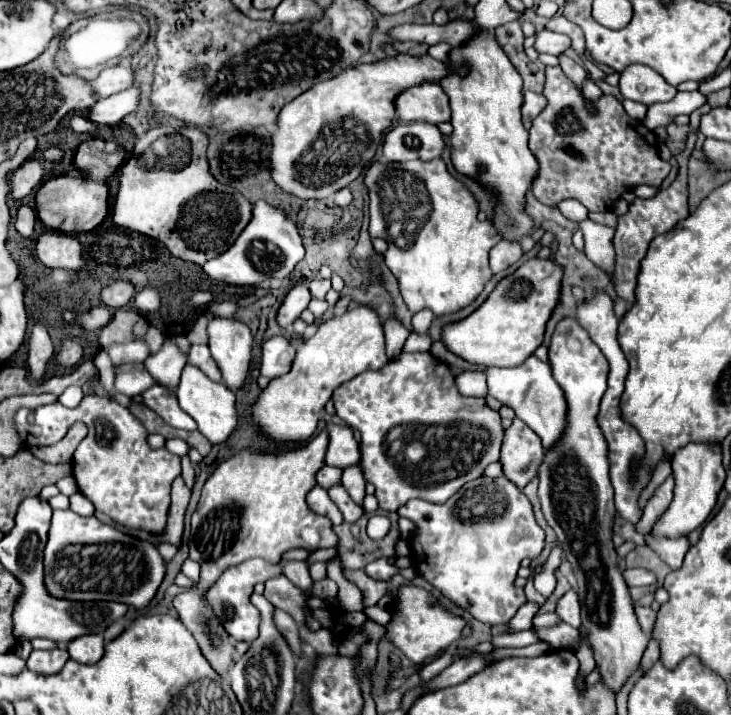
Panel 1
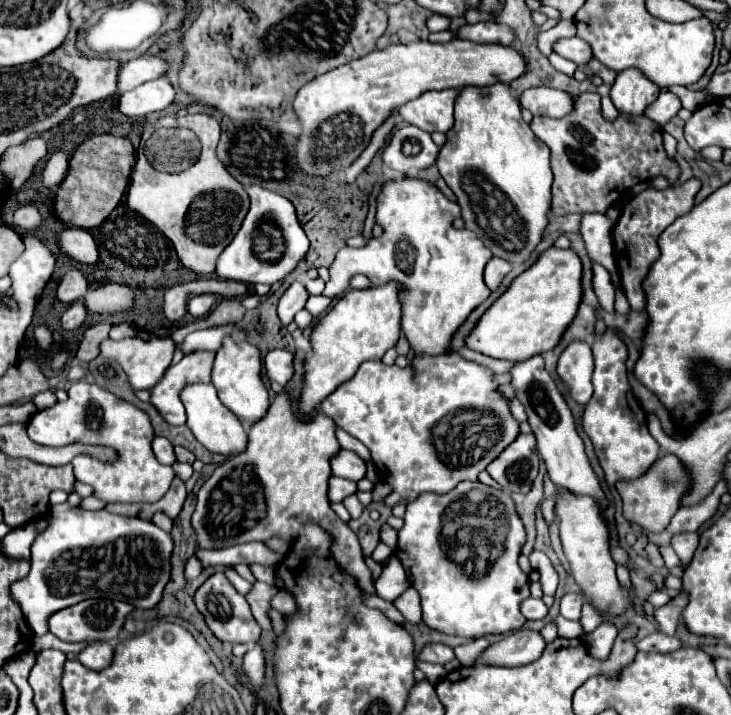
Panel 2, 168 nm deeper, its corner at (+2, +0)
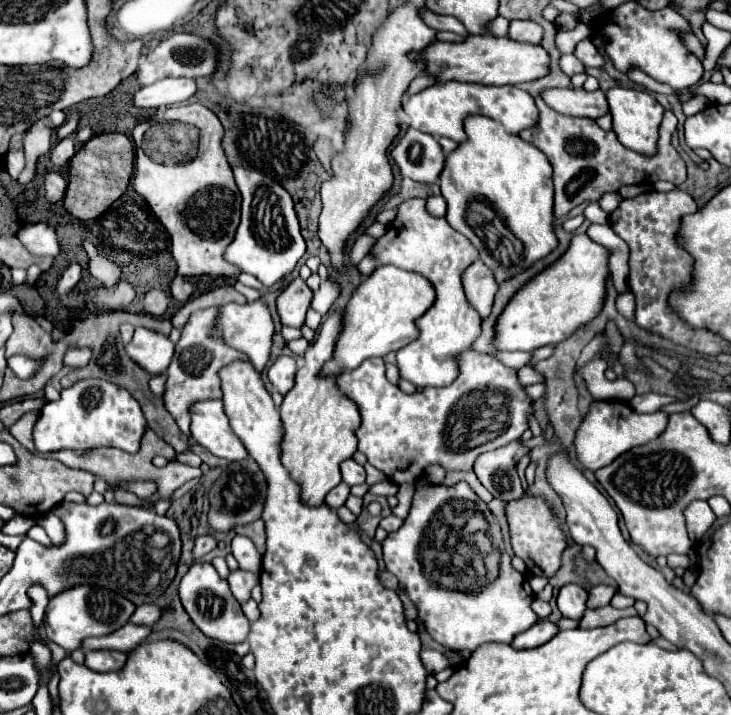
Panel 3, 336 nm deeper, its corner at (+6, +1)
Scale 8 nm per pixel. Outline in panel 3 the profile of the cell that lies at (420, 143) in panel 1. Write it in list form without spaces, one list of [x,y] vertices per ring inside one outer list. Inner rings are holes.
[[[409,127],[393,145],[391,159],[403,177],[411,177],[421,183],[433,183],[443,169],[445,153],[433,135]]]

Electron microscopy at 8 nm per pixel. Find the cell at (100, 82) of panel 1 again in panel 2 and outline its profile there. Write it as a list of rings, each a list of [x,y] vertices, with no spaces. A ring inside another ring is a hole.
[[[155,54],[141,56],[141,58],[125,62],[119,68],[119,84],[117,84],[119,94],[137,88],[143,82],[149,82],[149,80],[155,80],[155,78],[163,78],[167,68],[169,68],[167,60],[163,56],[155,56]]]

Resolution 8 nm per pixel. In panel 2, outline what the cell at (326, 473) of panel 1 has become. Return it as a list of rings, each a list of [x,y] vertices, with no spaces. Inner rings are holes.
[[[333,476],[329,480],[329,498],[331,498],[331,502],[343,502],[347,496],[351,496],[355,492],[357,492],[355,482],[349,482],[349,480],[337,478],[337,476]]]

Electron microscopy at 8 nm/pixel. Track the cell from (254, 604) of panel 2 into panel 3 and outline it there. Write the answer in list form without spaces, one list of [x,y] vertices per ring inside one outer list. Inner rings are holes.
[[[233,571],[229,575],[229,585],[231,585],[231,591],[235,595],[235,599],[239,603],[245,603],[251,599],[251,589],[259,583],[259,575],[257,573],[251,573],[251,571]]]

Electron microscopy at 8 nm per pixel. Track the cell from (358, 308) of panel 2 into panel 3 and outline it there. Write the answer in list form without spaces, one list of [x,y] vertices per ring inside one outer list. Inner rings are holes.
[[[393,265],[377,267],[369,279],[365,279],[349,303],[343,309],[343,327],[335,343],[333,357],[323,365],[321,377],[337,377],[349,369],[359,367],[365,359],[385,357],[391,351],[399,351],[417,337],[415,319],[421,317],[435,301],[433,285],[415,273],[397,269]]]

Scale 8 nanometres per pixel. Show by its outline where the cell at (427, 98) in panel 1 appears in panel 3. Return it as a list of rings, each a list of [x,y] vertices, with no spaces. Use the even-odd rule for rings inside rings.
[[[435,83],[427,89],[423,89],[417,95],[411,95],[405,105],[405,113],[411,117],[411,127],[419,129],[423,133],[429,133],[433,137],[449,137],[457,143],[465,141],[463,131],[463,119],[467,115],[487,115],[491,119],[501,121],[511,133],[519,133],[521,129],[527,129],[537,121],[537,107],[529,93],[505,85],[505,87],[489,87],[489,85],[477,85],[477,83]]]

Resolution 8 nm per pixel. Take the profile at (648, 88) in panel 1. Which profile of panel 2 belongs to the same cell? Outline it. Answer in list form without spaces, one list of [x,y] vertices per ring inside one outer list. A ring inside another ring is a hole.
[[[623,70],[611,86],[609,98],[621,116],[641,116],[659,96],[659,86],[645,78],[639,70]]]

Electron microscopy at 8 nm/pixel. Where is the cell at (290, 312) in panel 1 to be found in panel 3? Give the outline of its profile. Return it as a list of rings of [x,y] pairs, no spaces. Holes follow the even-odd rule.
[[[293,279],[277,297],[277,313],[283,325],[301,327],[305,321],[305,313],[311,305],[311,289],[303,279]]]

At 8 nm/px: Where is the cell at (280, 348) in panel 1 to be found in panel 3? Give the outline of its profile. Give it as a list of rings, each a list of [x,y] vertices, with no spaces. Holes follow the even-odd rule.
[[[277,357],[275,363],[269,367],[267,371],[267,377],[269,381],[273,383],[273,387],[279,391],[279,393],[287,393],[291,387],[293,387],[293,377],[295,377],[295,371],[297,371],[297,363],[293,357]]]

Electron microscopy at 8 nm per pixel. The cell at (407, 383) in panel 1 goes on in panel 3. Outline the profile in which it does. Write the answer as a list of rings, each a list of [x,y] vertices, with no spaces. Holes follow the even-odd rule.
[[[463,351],[457,357],[459,377],[443,389],[419,389],[411,395],[403,393],[397,385],[385,377],[383,359],[367,359],[357,369],[337,377],[337,389],[349,397],[361,415],[361,425],[355,429],[359,439],[359,451],[367,455],[367,461],[383,471],[393,483],[417,483],[429,465],[441,465],[445,471],[473,471],[473,463],[481,453],[499,449],[519,439],[527,429],[527,413],[531,411],[531,399],[525,395],[513,369],[501,365],[491,355],[477,351]],[[473,391],[503,391],[503,401],[473,401],[473,409],[459,409],[459,401]]]

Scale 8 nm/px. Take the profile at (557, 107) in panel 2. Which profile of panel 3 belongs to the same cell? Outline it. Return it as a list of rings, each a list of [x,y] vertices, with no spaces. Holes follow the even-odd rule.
[[[543,89],[541,99],[561,115],[597,119],[607,113],[607,101],[601,89],[593,93],[585,89]]]

